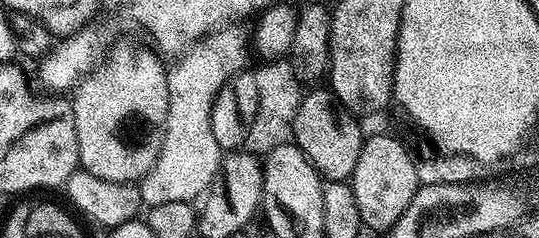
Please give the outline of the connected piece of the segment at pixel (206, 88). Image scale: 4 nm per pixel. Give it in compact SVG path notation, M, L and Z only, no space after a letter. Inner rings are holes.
M227 27L202 38L173 62L167 72L168 123L156 163L140 182L143 206L160 203L191 203L215 184L224 160L224 150L212 135L212 103L230 77L243 72L248 53L248 33L242 27Z

